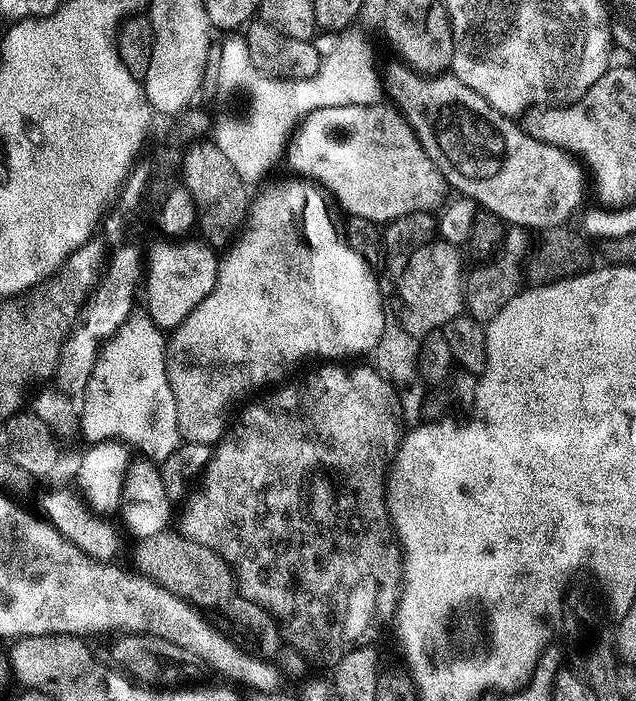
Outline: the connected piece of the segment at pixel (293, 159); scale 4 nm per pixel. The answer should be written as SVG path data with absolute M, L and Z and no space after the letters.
M388 102L314 110L301 121L293 135L286 149L286 164L287 160L289 166L298 171L295 173L327 190L334 200L336 195L335 203L340 203L349 217L366 218L377 226L387 225L389 220L397 220L411 212L432 212L446 200L444 175L437 170L432 157L426 154L403 114Z

